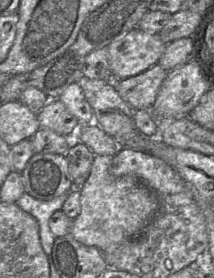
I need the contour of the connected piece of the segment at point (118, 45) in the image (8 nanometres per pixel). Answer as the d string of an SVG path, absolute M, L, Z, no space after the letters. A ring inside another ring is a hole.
M138 27L128 31L108 46L108 60L114 81L138 75L157 64L166 47L158 34L149 34Z

